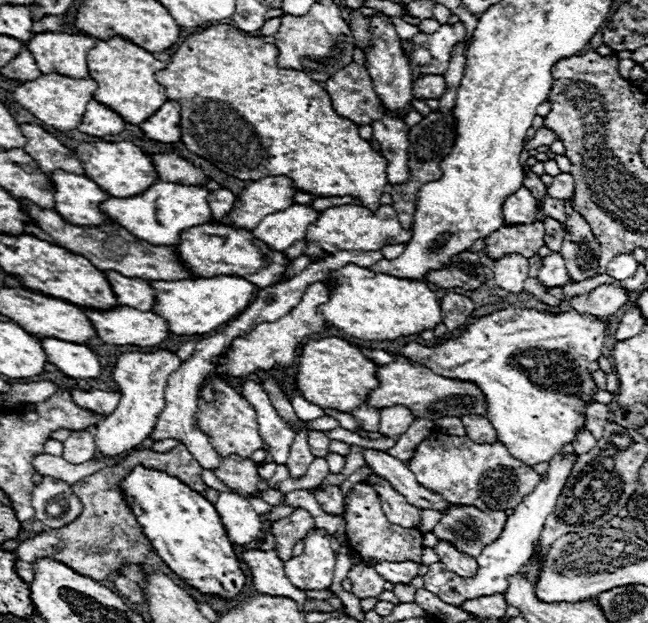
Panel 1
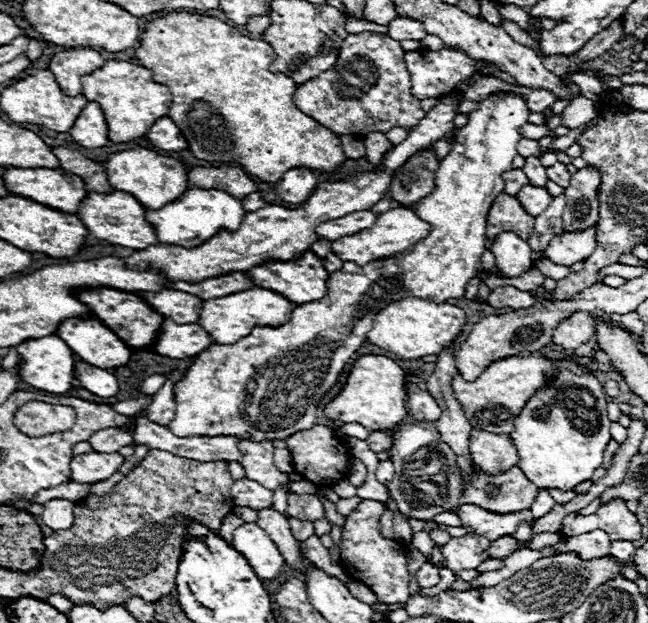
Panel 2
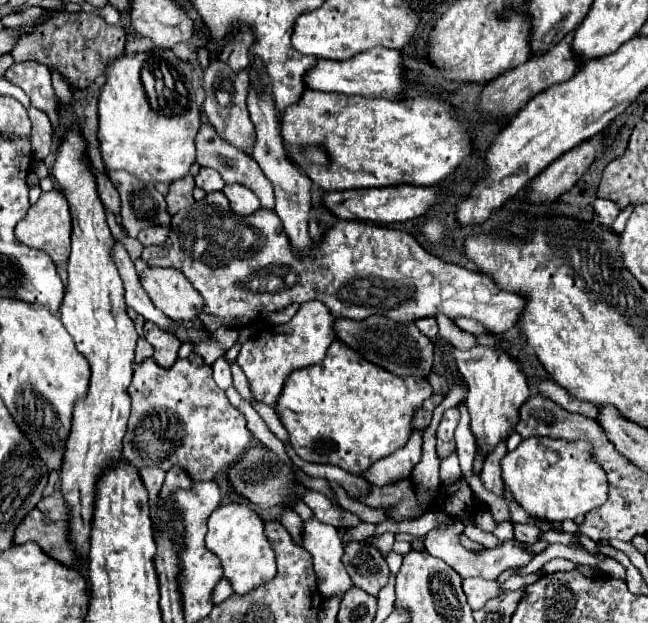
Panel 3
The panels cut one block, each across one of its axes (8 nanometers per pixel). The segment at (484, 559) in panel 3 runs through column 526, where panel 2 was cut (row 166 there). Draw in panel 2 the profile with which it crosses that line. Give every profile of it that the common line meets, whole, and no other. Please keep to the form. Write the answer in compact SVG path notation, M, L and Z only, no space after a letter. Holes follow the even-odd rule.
M558 162L552 168L546 168L546 174L552 182L556 182L562 188L566 188L570 184L570 172L566 168L558 168Z

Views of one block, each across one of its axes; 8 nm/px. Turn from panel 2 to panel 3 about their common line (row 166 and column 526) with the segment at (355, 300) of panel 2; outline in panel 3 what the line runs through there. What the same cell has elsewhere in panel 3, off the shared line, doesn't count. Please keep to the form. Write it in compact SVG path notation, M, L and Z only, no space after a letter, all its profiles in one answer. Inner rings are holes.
M536 436L524 438L516 450L508 452L500 460L500 468L502 480L510 486L516 502L528 514L546 518L550 522L562 522L566 518L574 520L576 516L584 516L606 500L606 474L594 460L592 446L584 440L566 442Z

